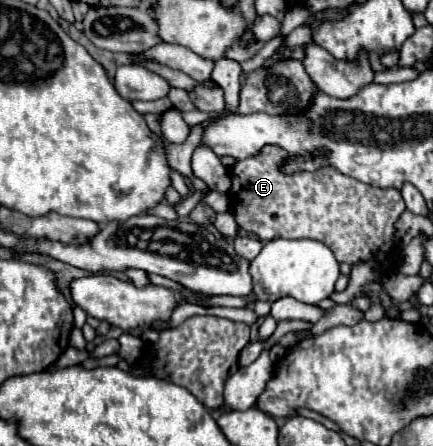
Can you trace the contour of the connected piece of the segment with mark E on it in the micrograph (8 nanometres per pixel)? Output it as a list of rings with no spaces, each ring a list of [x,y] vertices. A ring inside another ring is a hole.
[[[266,144],[258,154],[236,160],[228,168],[232,186],[228,190],[230,208],[240,230],[254,234],[260,242],[272,238],[310,238],[324,242],[336,260],[348,264],[376,260],[380,272],[392,272],[400,264],[400,250],[394,244],[396,220],[406,210],[402,194],[396,188],[374,188],[344,176],[334,166],[322,166],[314,172],[284,174],[280,166],[288,152]]]

